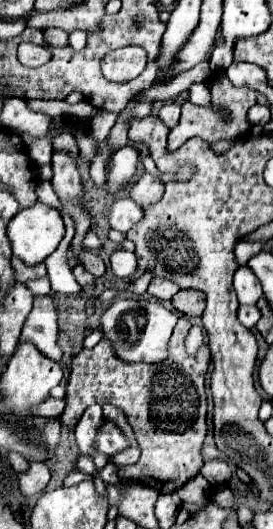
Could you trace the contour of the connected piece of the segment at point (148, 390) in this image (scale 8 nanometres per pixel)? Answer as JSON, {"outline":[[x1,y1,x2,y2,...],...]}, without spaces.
{"outline":[[181,317,171,337,171,353,163,365,125,365,125,361,115,357,111,345,101,339,93,349,81,349,73,357,67,383,67,407,61,421,65,425,77,425,81,413,93,403,121,407,141,447,141,459,131,467,121,467,119,477,151,485,159,493,171,493,183,487,203,465,201,445,207,433,205,373,211,357,206,344,195,355,185,351,185,335,189,329,189,319]]}

